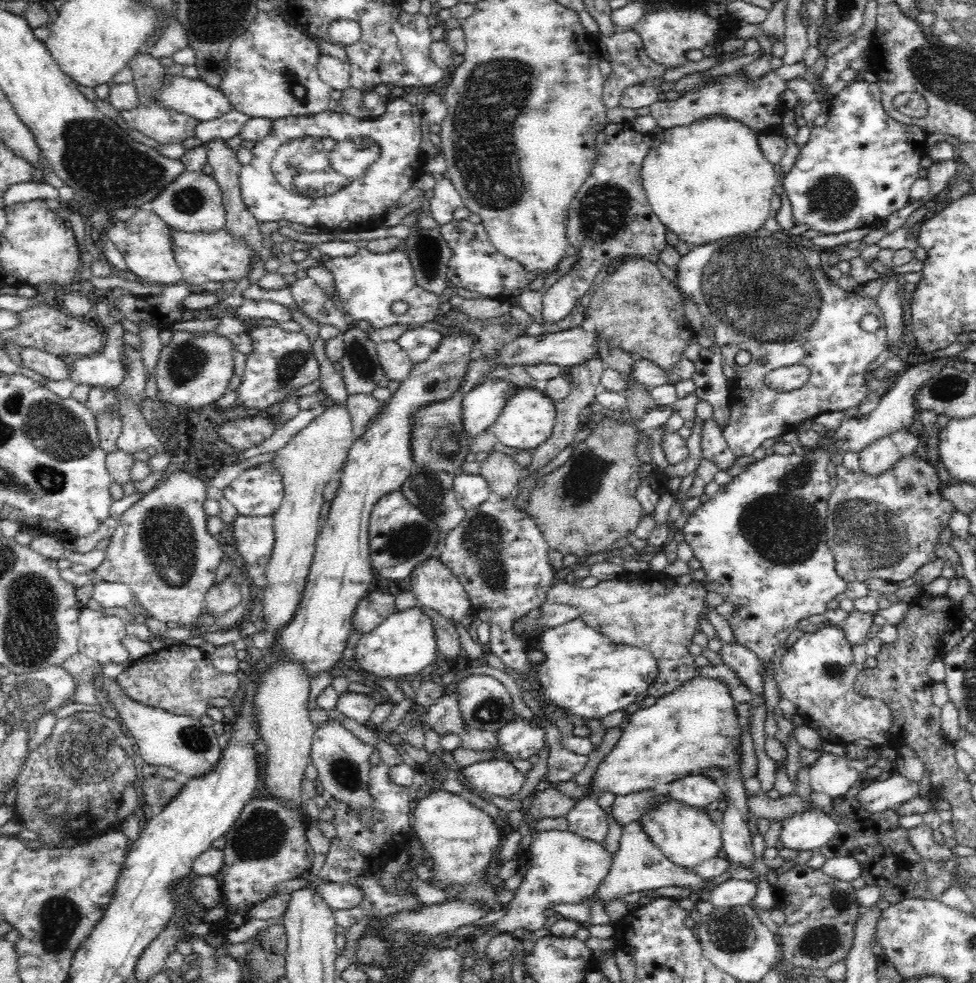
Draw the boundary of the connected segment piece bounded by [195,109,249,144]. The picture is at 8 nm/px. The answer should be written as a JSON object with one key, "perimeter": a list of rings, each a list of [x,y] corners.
{"perimeter":[[[230,109],[222,116],[211,121],[198,121],[195,128],[195,136],[204,144],[212,139],[224,139],[225,141],[238,135],[240,128],[249,119],[249,116],[238,110]]]}

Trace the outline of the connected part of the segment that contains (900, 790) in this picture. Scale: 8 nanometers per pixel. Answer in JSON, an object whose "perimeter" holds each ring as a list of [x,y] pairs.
{"perimeter":[[[896,774],[862,789],[857,800],[868,812],[884,812],[888,808],[895,810],[910,798],[918,796],[918,790],[918,782],[912,782]]]}

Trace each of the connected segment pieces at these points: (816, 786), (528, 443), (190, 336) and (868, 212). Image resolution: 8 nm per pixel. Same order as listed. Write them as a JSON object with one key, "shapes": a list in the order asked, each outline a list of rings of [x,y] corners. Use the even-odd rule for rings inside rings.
{"shapes":[[[[821,751],[821,756],[810,767],[809,776],[809,784],[815,793],[824,792],[835,797],[846,794],[853,787],[859,772],[850,767],[845,757],[836,756],[830,751]]],[[[520,387],[515,394],[507,400],[501,414],[490,426],[489,431],[498,439],[498,442],[516,448],[516,450],[531,451],[542,442],[546,442],[552,435],[556,422],[555,401],[542,391],[532,387]]],[[[173,331],[168,346],[163,346],[155,373],[159,400],[164,404],[182,409],[200,410],[222,398],[234,374],[233,352],[236,349],[228,337],[215,332]]],[[[858,78],[840,94],[831,97],[828,121],[811,129],[806,144],[800,149],[791,170],[783,178],[783,188],[790,200],[795,224],[806,224],[820,234],[840,234],[854,228],[864,228],[885,221],[887,216],[904,208],[909,190],[920,176],[920,163],[927,155],[927,132],[919,126],[898,122],[886,114],[878,83]]]]}

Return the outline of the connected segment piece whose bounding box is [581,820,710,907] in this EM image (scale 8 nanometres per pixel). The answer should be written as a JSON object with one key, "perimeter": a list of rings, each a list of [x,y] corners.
{"perimeter":[[[639,820],[629,822],[622,827],[622,839],[620,848],[613,855],[613,862],[606,876],[606,879],[599,886],[598,890],[588,900],[582,902],[582,905],[589,907],[592,903],[600,901],[606,905],[609,901],[621,899],[627,894],[652,891],[664,886],[682,886],[691,888],[694,894],[705,890],[710,879],[704,879],[696,875],[695,870],[684,869],[672,863],[647,837],[646,832],[639,824]]]}

